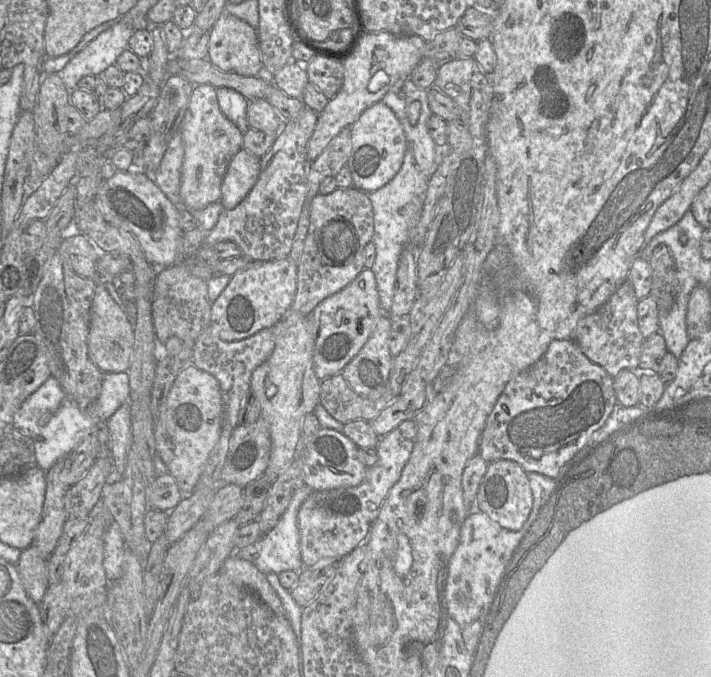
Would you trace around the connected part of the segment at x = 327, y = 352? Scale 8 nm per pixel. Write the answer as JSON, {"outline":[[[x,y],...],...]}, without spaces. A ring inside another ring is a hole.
{"outline":[[[363,268],[345,288],[316,306],[310,315],[317,324],[313,364],[315,374],[321,381],[342,372],[365,345],[382,314],[376,278],[373,271],[367,268]],[[336,314],[341,317],[341,321],[335,322]]]}

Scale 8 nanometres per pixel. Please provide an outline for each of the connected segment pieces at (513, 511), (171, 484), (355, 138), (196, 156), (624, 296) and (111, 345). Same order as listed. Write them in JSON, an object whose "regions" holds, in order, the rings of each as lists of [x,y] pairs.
{"regions":[[[[499,459],[488,463],[487,470],[479,485],[476,495],[476,509],[489,516],[490,519],[497,522],[501,527],[516,531],[522,528],[532,509],[532,490],[523,468],[515,461]]],[[[171,474],[158,475],[146,488],[148,508],[167,514],[171,513],[184,496]]],[[[382,101],[367,108],[351,126],[352,150],[347,162],[353,186],[370,193],[386,185],[400,170],[407,141],[394,111]]],[[[194,86],[180,124],[184,145],[181,170],[181,206],[188,210],[201,210],[220,201],[221,185],[232,157],[242,149],[243,134],[220,110],[215,87]]],[[[626,279],[603,305],[577,324],[573,340],[589,360],[602,366],[612,377],[623,369],[639,367],[644,337],[638,325],[638,301],[631,281]]],[[[103,283],[96,284],[90,309],[88,349],[90,359],[104,373],[126,372],[132,362],[134,329],[126,312],[113,300]]]]}

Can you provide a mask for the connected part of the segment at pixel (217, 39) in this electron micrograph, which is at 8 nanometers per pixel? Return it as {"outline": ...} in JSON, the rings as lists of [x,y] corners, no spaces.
{"outline":[[[226,11],[210,29],[207,55],[209,62],[223,72],[253,77],[265,75],[256,29]]]}

